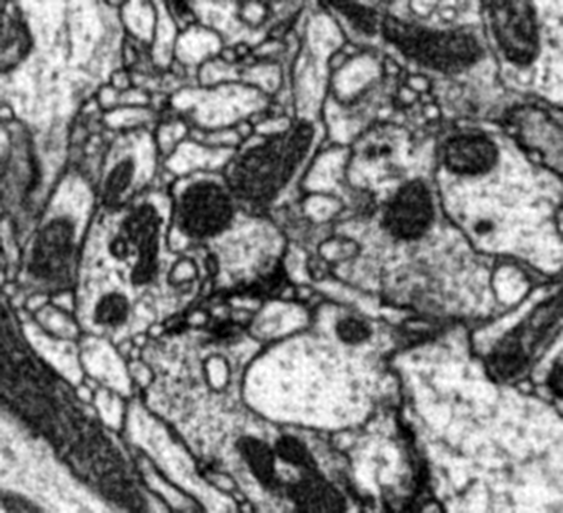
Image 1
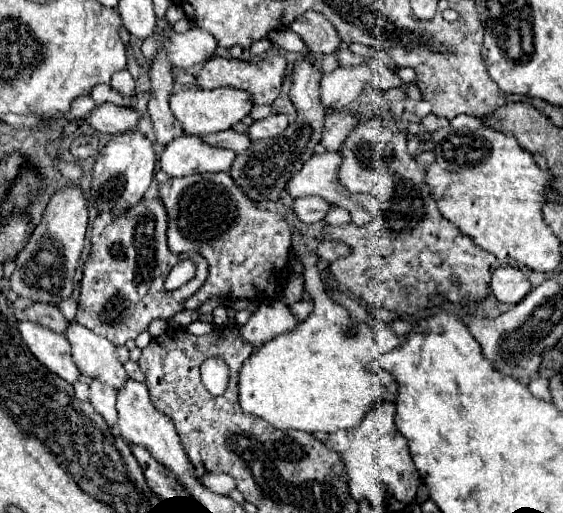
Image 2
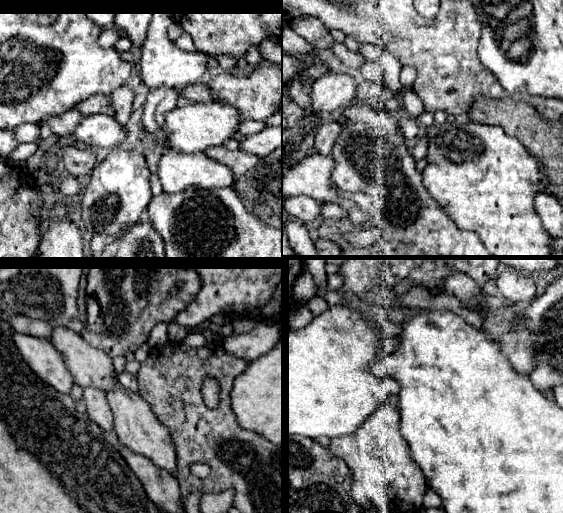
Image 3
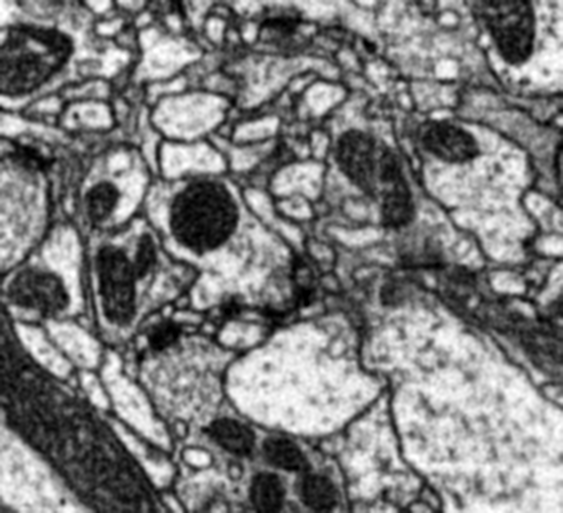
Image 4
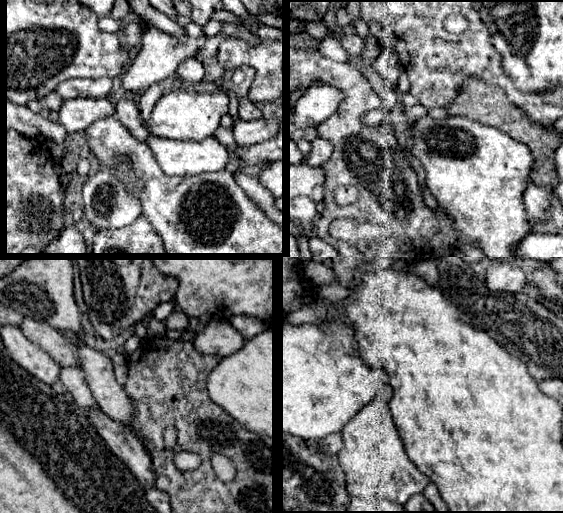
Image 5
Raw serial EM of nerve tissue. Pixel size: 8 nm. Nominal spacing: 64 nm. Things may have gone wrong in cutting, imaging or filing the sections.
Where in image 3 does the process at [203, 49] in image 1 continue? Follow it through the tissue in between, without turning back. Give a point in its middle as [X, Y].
[164, 65]

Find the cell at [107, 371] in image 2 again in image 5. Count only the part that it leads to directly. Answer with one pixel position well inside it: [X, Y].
[63, 349]

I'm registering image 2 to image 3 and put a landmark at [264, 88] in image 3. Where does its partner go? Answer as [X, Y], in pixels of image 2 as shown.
[265, 74]

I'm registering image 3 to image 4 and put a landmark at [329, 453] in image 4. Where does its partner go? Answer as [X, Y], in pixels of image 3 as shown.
[336, 456]

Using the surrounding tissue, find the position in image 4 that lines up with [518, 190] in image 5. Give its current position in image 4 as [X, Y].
[510, 189]

